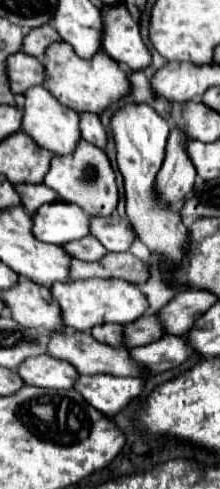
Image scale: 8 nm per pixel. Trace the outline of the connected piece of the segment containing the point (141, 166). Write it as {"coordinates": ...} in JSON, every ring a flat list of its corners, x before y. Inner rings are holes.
{"coordinates":[[126,104,116,110,110,118,110,132,116,144,116,162,118,170,124,176,124,196,126,196,126,214,140,236,140,240,150,248,150,252,158,252,166,256,166,264,178,264,178,256,182,256,188,240,188,228,182,226,178,212,166,212,166,208,154,208,154,176,164,160,164,146,170,134,170,126,164,118,156,114,148,104]]}

